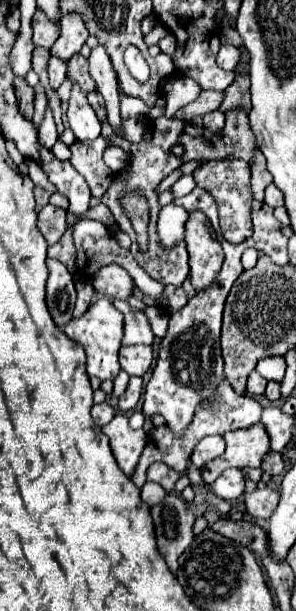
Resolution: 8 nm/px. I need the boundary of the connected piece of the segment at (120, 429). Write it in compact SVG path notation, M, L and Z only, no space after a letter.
M117 413L113 417L113 421L107 423L107 427L103 427L101 431L109 437L111 451L115 455L119 467L123 469L123 473L127 477L131 477L133 471L135 471L135 465L137 465L137 461L139 461L139 457L145 449L147 433L143 429L133 431L129 427L125 413Z

